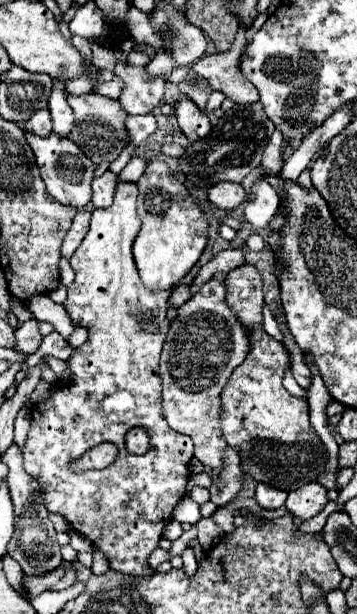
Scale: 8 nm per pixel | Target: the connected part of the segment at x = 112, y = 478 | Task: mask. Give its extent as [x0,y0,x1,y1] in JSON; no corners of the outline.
[24,182,194,576]

